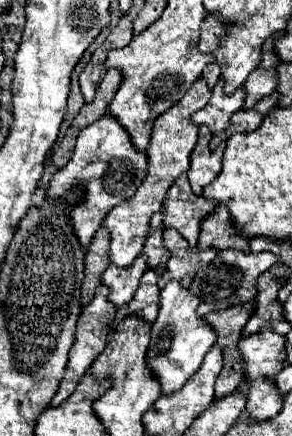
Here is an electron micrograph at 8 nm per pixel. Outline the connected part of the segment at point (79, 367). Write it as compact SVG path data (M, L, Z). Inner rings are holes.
M99 287L93 301L81 311L79 315L79 321L77 321L77 331L75 331L75 341L73 341L73 347L69 351L69 361L67 361L67 369L65 369L65 375L59 383L59 389L51 401L51 407L57 407L59 403L63 403L75 389L75 385L79 383L79 379L87 373L87 369L91 367L91 363L95 361L95 357L105 349L107 345L107 333L109 333L109 323L115 319L115 305L107 299L107 289L105 287Z

